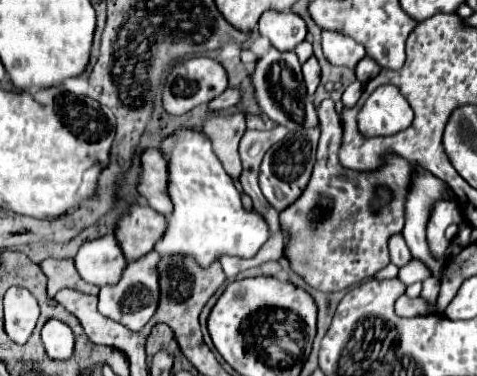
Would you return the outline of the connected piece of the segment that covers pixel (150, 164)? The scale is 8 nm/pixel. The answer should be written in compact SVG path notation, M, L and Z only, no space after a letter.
M145 149L141 153L143 173L139 179L139 193L147 197L149 205L167 217L167 213L173 211L173 203L167 195L167 183L169 183L169 163L165 157L161 157L159 149Z

